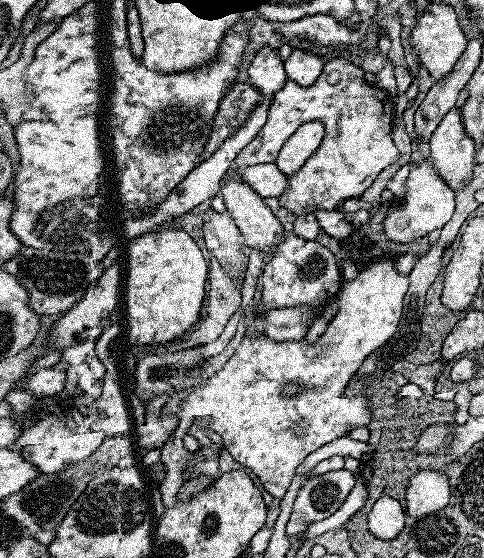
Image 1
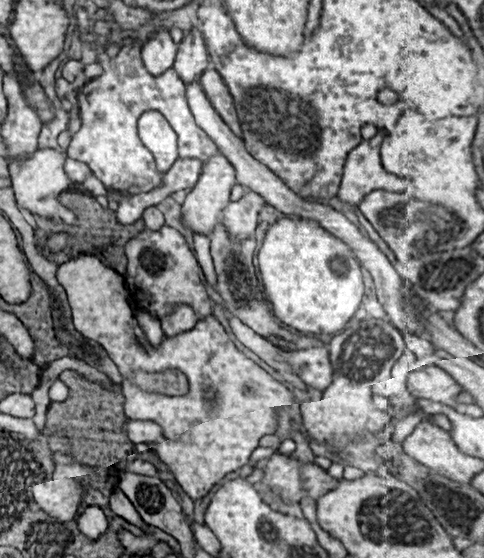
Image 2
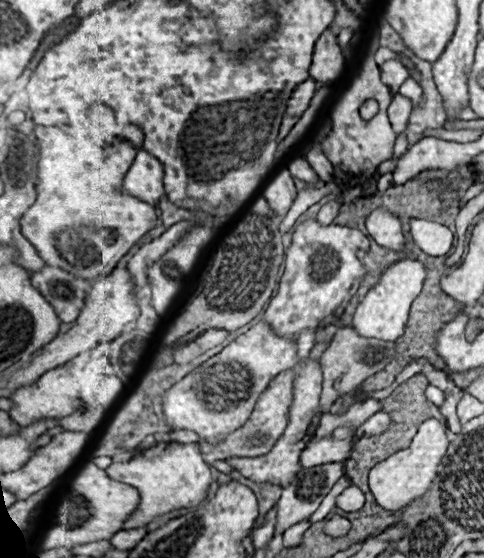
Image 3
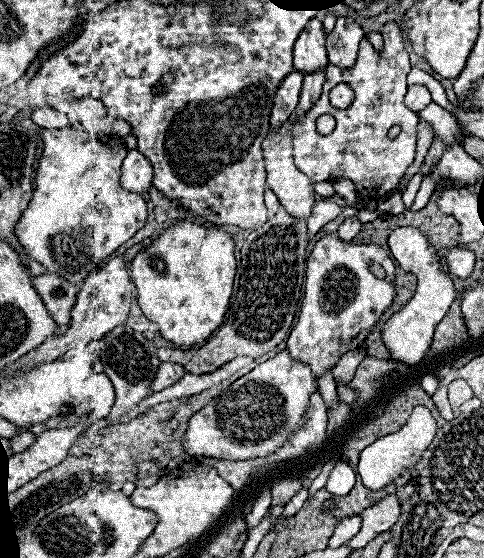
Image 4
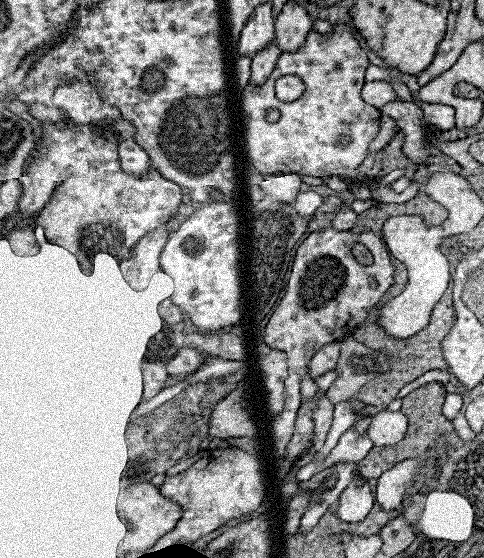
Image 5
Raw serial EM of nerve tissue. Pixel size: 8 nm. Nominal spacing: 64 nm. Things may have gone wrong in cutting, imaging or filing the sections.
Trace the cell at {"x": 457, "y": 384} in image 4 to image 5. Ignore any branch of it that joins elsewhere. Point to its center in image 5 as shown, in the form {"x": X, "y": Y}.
{"x": 479, "y": 412}

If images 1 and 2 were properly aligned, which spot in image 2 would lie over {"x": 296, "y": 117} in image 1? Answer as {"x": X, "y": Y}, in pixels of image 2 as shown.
{"x": 165, "y": 108}

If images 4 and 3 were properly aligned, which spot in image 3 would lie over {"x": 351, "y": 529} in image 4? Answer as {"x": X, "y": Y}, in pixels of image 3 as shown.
{"x": 360, "y": 546}

